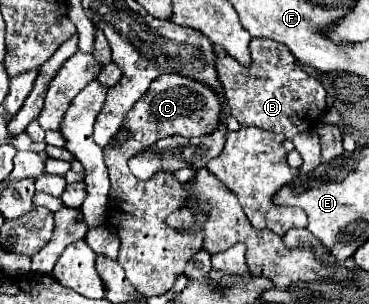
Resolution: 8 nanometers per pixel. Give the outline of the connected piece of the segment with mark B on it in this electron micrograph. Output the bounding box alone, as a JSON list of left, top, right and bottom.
[217,37,327,139]

